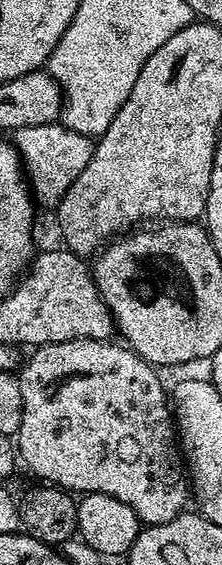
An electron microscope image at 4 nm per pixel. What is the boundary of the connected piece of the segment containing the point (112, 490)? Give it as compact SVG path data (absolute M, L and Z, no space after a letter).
M77 337L71 341L65 341L64 343L52 343L51 345L40 345L33 350L34 353L30 357L30 362L23 364L21 366L20 372L18 373L18 382L20 383L20 395L24 395L24 423L20 427L20 431L16 435L16 453L22 461L31 469L32 472L38 476L37 480L42 483L49 483L51 485L57 485L60 489L65 489L75 495L81 495L83 493L103 493L104 495L112 495L112 499L120 499L120 503L128 503L128 507L132 507L132 511L136 511L139 522L143 526L148 525L159 525L160 523L168 523L172 519L176 519L184 510L187 508L186 497L191 496L192 489L188 484L188 473L184 468L184 458L180 452L180 446L176 436L176 422L172 416L172 405L168 400L168 389L162 386L162 381L158 378L159 370L153 365L149 365L143 357L138 356L133 349L127 347L125 344L117 343L114 345L113 340L108 341L93 341L92 339L84 339L83 337Z

